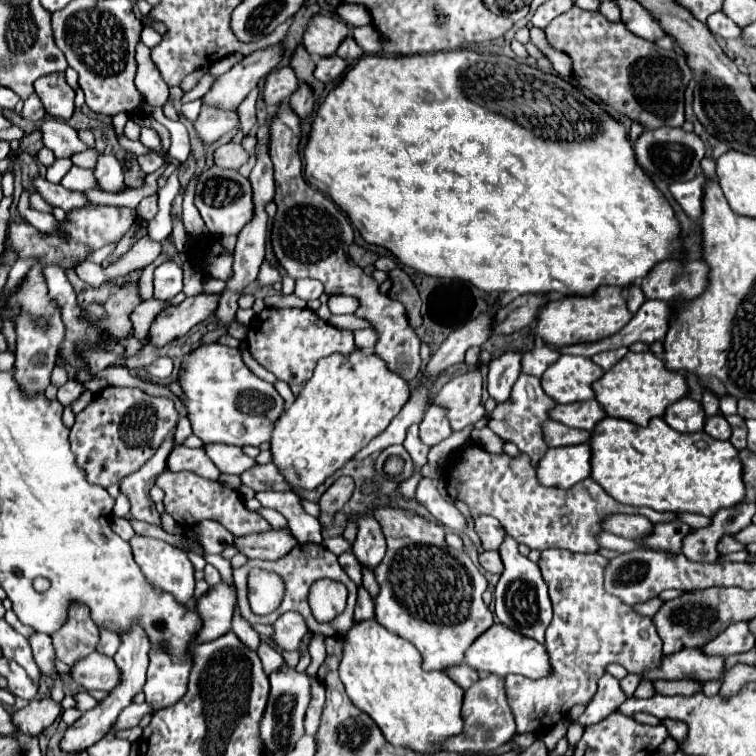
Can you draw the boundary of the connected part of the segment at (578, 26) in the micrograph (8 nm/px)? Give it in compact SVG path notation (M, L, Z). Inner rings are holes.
M572 7L562 13L554 23L546 29L546 41L556 51L564 51L572 59L572 77L580 89L590 91L590 95L598 97L602 103L614 107L620 115L644 123L644 125L672 125L682 127L684 123L684 91L692 79L692 71L686 63L686 57L676 51L666 51L656 47L654 43L632 35L622 23L612 23L600 15L600 11L584 11L580 7Z

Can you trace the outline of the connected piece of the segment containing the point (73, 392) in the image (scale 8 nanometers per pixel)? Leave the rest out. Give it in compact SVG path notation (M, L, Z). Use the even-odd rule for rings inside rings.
M68 381L64 383L62 387L58 387L58 401L66 407L66 405L72 405L72 401L76 401L80 397L80 393L84 391L84 387L78 383L78 381Z

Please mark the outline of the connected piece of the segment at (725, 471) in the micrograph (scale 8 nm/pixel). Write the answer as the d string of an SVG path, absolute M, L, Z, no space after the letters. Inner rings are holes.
M604 417L592 431L590 445L592 479L620 503L712 517L720 509L742 503L746 497L740 453L732 443L718 441L704 431L678 433L662 417L654 417L648 427ZM696 441L704 441L706 447L696 447Z

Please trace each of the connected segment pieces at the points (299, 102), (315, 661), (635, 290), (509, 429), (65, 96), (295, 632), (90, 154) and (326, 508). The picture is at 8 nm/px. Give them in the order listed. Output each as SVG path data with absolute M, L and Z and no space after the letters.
M300 83L300 87L294 91L294 95L290 97L290 107L296 115L300 115L302 119L310 117L312 115L312 109L314 109L314 91L310 89L310 85L306 83Z
M312 635L310 649L308 649L308 653L310 653L310 665L308 665L308 669L306 669L306 675L310 675L310 681L312 681L312 683L318 679L318 677L316 677L316 671L318 671L318 667L322 665L324 655L326 655L326 651L324 651L324 641L322 641L322 639L324 639L322 635Z
M638 285L626 289L626 299L628 299L628 309L632 313L636 313L640 309L640 303L646 301L646 297L644 297L644 293L642 293L642 289Z
M520 373L520 379L514 383L510 399L506 399L506 403L498 403L496 409L490 413L490 421L488 427L502 439L502 441L510 441L514 443L522 453L526 453L532 461L532 467L538 467L538 459L542 459L542 453L546 453L548 445L544 441L542 435L542 423L546 419L550 419L548 411L550 407L554 407L556 401L552 397L548 397L540 385L540 379L534 375L526 375Z
M64 73L46 75L34 83L38 97L48 115L68 121L74 113L74 89L66 83Z
M294 611L282 613L272 627L274 627L274 633L270 635L270 641L272 641L272 647L280 651L296 651L302 637L308 633L308 627L302 615Z
M86 149L86 151L82 151L82 153L72 155L72 163L78 165L78 167L84 167L84 169L92 169L100 155L102 155L102 153L100 153L98 149Z
M338 477L328 491L320 497L318 507L320 507L320 515L318 515L318 523L322 527L332 527L334 523L334 515L350 501L354 491L354 479L352 477Z

